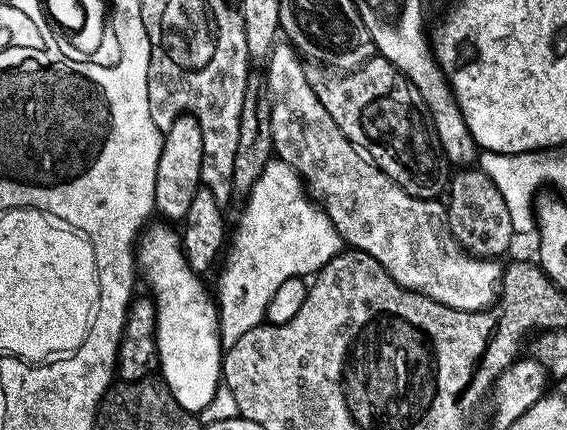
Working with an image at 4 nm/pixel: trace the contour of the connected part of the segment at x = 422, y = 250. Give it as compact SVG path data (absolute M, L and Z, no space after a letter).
M274 43L266 57L267 64L266 92L270 97L270 130L274 134L272 147L275 155L300 175L311 199L324 209L338 230L341 241L373 256L384 267L386 274L390 274L390 278L403 288L421 292L434 302L442 302L442 306L467 312L480 312L489 307L502 291L504 268L501 261L467 252L453 238L448 228L445 205L439 199L423 200L402 190L402 186L395 184L373 160L369 160L350 142L350 138L346 138L346 134L342 134L342 130L338 130L334 118L326 114L326 106L318 102L318 94L310 90L310 82L306 82L304 73L305 61L291 43Z

